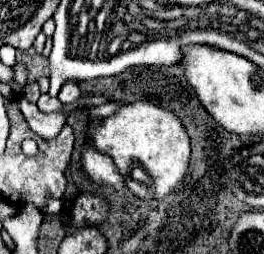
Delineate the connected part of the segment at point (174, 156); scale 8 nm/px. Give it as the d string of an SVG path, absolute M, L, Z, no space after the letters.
M129 103L115 115L107 117L103 125L91 133L91 139L101 153L115 161L127 181L127 187L145 201L149 201L149 193L153 193L153 199L163 201L169 193L173 193L173 189L177 189L189 169L191 145L185 127L171 111L153 103Z

